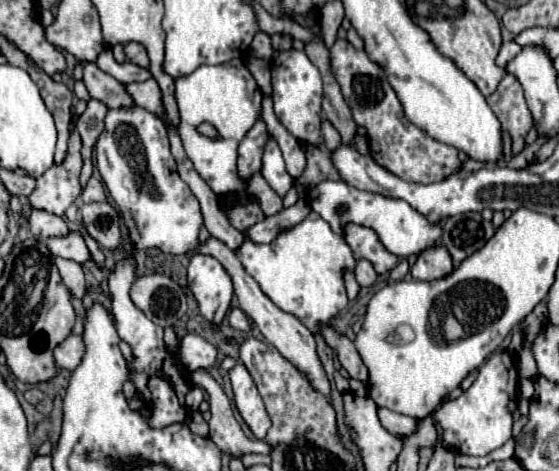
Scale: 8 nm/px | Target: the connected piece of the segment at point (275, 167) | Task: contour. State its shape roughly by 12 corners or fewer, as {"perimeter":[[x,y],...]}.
{"perimeter":[[273,138],[265,146],[261,174],[279,196],[295,178],[285,170]]}

